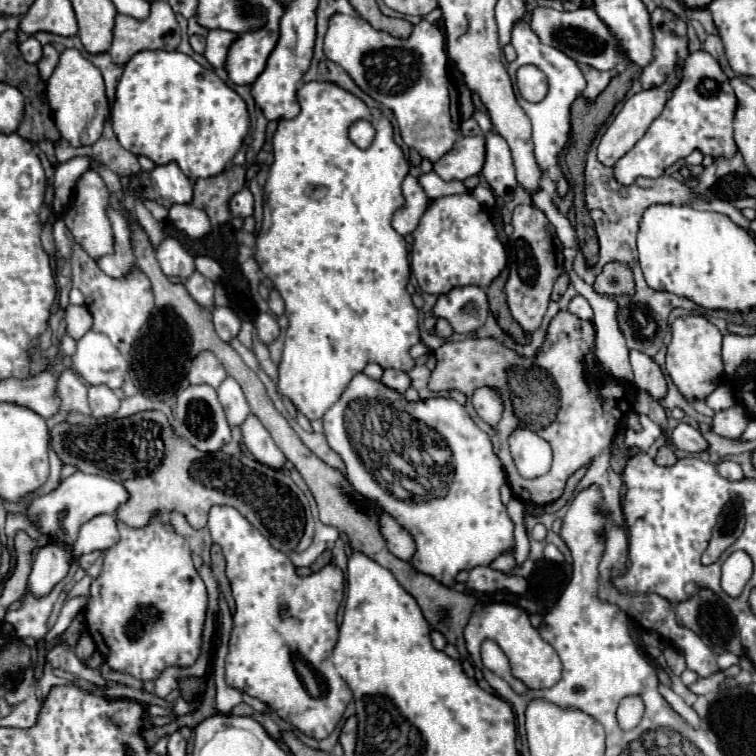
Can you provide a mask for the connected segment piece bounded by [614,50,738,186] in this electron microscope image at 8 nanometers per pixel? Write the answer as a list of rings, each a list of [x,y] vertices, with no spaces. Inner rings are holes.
[[[704,50],[690,54],[684,60],[680,84],[672,90],[660,116],[650,124],[638,144],[614,164],[614,178],[622,186],[634,184],[636,178],[660,178],[666,168],[686,158],[692,150],[714,158],[732,158],[738,150],[732,138],[734,112],[736,96],[720,64]]]

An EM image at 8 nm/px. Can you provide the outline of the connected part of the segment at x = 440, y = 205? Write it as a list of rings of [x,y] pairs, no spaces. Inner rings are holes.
[[[470,194],[434,198],[412,232],[412,238],[410,268],[418,280],[420,290],[428,294],[438,296],[458,284],[488,288],[488,284],[506,268],[508,262],[506,250],[498,240],[488,212]]]

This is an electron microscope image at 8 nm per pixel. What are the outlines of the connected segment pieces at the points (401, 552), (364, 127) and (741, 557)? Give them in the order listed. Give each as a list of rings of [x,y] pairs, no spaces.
[[[382,514],[380,516],[382,534],[388,540],[388,548],[394,556],[398,556],[404,562],[410,562],[414,558],[414,538],[408,530],[404,530],[392,516]]]
[[[356,120],[350,130],[348,130],[350,140],[358,146],[358,148],[368,148],[374,140],[374,126],[368,120]]]
[[[732,552],[722,564],[722,590],[730,596],[738,596],[744,584],[752,576],[752,560],[746,552]]]

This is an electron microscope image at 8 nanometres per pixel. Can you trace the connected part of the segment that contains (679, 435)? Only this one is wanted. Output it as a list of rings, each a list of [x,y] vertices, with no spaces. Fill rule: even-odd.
[[[678,424],[676,430],[672,432],[672,440],[674,440],[674,446],[678,450],[684,450],[684,452],[704,452],[708,448],[708,442],[704,440],[704,436],[700,434],[698,428],[692,428],[688,424]]]

